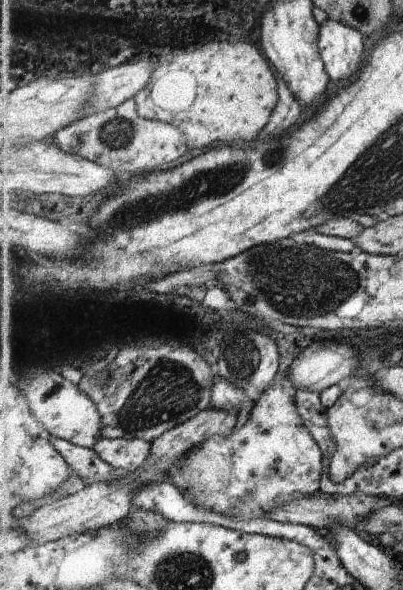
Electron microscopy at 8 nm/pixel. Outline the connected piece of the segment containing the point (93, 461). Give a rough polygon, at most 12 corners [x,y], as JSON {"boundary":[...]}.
{"boundary":[[59,437],[53,444],[90,484],[107,481],[112,466],[96,450]]}

